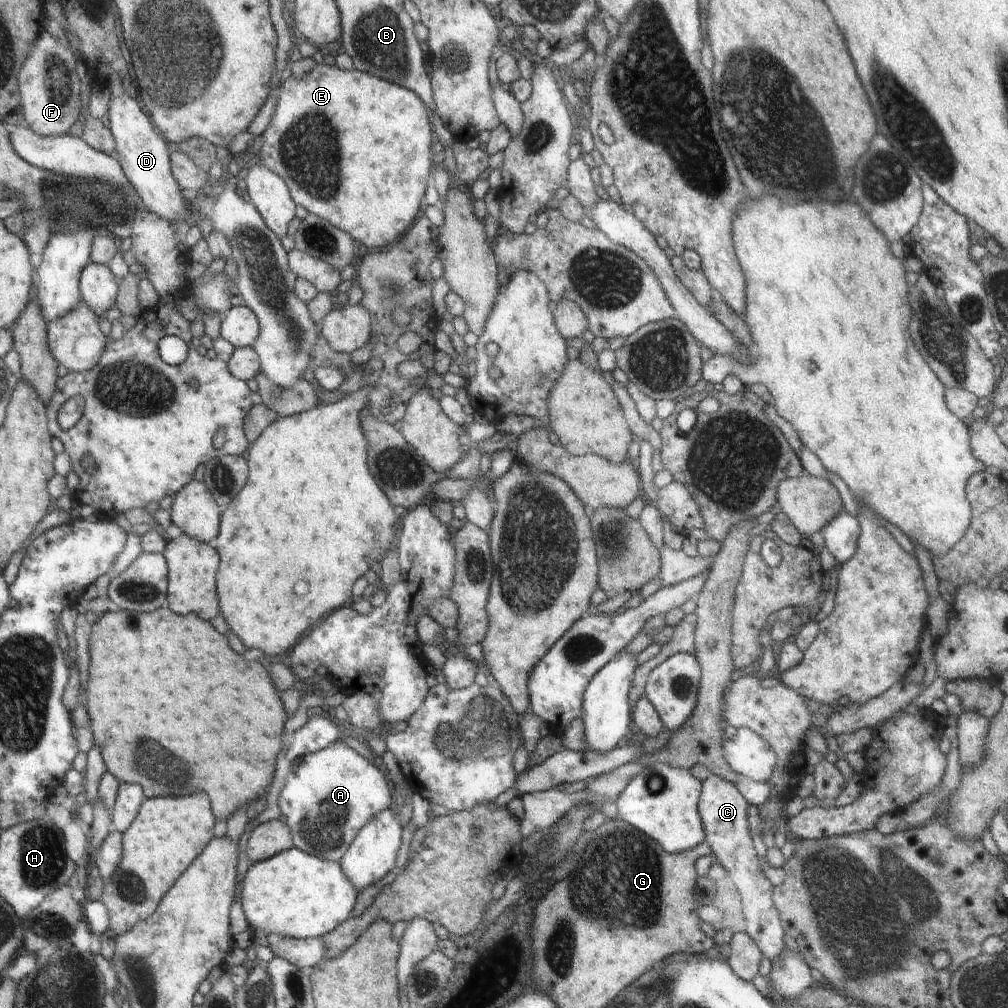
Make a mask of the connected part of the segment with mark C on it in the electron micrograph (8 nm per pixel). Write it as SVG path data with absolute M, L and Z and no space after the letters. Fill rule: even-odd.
M712 773L702 781L699 813L706 830L706 842L711 846L711 855L727 870L742 898L742 914L746 921L744 930L757 942L764 956L773 962L786 949L786 929L779 909L774 908L775 902L772 902L772 883L763 873L763 864L752 842L753 837L749 830L750 812L751 806L734 782Z

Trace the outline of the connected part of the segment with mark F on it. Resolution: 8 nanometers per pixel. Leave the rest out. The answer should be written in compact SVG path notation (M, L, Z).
M44 27L41 36L32 45L31 55L24 63L19 76L25 120L38 134L66 135L80 120L82 76L78 76L76 64L78 56L72 52L71 45L62 44L54 34L50 33L50 27Z

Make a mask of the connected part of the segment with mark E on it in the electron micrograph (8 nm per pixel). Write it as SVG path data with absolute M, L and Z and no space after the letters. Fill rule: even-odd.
M317 64L306 77L296 79L293 74L284 82L278 96L276 110L272 120L263 132L264 143L261 146L262 160L260 164L276 171L290 188L291 197L304 206L309 213L314 213L330 221L340 230L346 231L356 243L362 243L370 248L382 248L382 244L394 242L402 230L410 226L420 210L420 202L426 190L426 180L430 176L430 144L432 142L432 126L426 105L411 91L404 87L378 78L354 68L349 71L342 70L337 65Z

